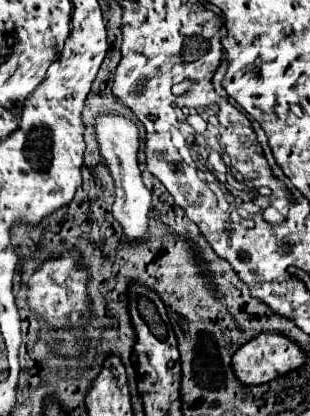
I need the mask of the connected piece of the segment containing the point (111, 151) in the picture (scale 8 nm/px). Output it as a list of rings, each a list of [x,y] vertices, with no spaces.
[[[99,113],[95,117],[95,139],[99,145],[99,155],[115,183],[117,197],[113,203],[113,215],[125,229],[129,241],[145,239],[147,237],[147,217],[151,211],[151,191],[143,185],[139,163],[137,163],[137,153],[139,153],[137,123],[117,113]]]

